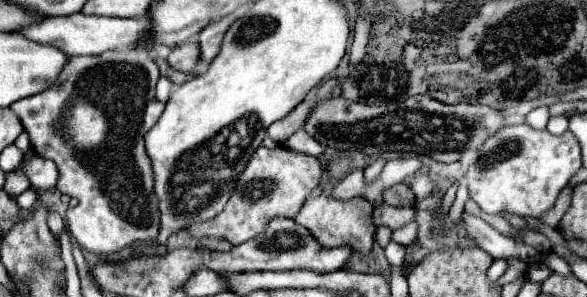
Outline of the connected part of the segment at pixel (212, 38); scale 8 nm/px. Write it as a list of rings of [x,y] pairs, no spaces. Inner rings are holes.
[[[223,17],[215,23],[209,23],[201,33],[199,33],[199,49],[201,49],[201,65],[209,65],[211,59],[217,55],[221,39],[225,35],[225,31],[229,29],[229,25],[233,23],[233,17]]]

